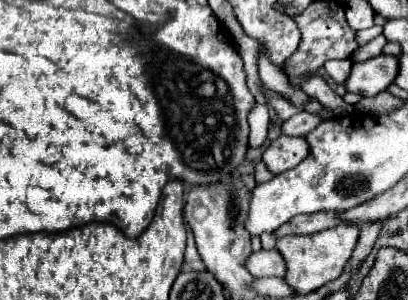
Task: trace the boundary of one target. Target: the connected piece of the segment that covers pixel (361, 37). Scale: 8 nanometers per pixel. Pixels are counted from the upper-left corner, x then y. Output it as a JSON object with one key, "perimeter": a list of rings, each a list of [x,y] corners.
{"perimeter":[[[374,25],[374,27],[366,29],[366,31],[358,31],[358,33],[356,33],[356,43],[358,43],[358,45],[366,45],[368,41],[372,41],[372,37],[376,37],[376,35],[380,35],[380,33],[382,33],[382,27],[378,27],[378,25]]]}

